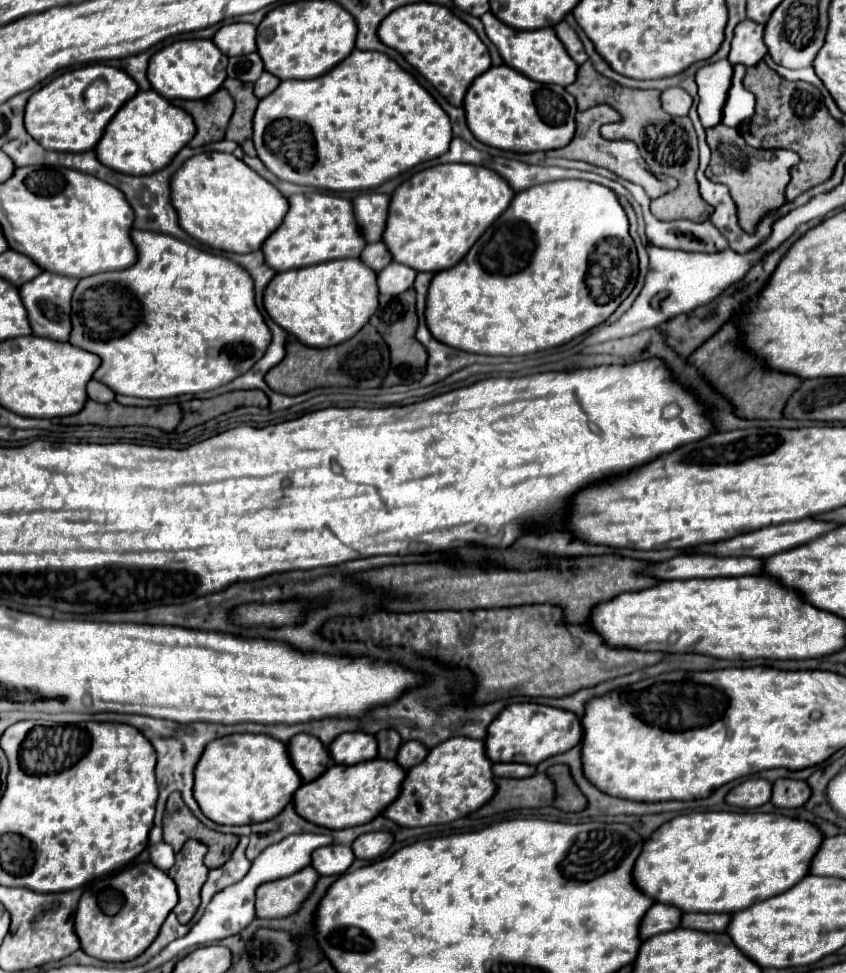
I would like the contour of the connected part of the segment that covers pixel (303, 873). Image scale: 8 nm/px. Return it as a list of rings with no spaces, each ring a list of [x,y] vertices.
[[[306,866],[298,874],[262,884],[256,890],[256,916],[286,918],[286,914],[294,914],[314,890],[318,878],[318,872],[312,866]]]

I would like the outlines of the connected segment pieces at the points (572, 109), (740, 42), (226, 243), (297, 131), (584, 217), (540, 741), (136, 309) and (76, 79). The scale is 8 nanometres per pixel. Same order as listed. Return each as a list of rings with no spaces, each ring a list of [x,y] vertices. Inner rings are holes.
[[[504,64],[492,66],[470,84],[464,96],[464,112],[476,140],[510,152],[562,148],[572,140],[576,130],[576,102],[564,88],[538,84]]]
[[[752,20],[740,22],[734,30],[734,40],[732,40],[732,50],[728,54],[728,62],[732,66],[736,64],[742,64],[746,68],[756,66],[766,54],[762,36],[764,36],[762,24],[756,24]]]
[[[202,152],[192,156],[174,174],[170,186],[172,186],[172,204],[178,210],[180,226],[196,240],[226,252],[248,254],[260,250],[262,242],[266,240],[266,234],[272,234],[274,226],[282,222],[282,214],[286,214],[286,198],[282,196],[282,192],[268,180],[258,176],[242,160],[224,152]]]
[[[354,50],[328,74],[314,80],[284,80],[274,94],[260,100],[254,114],[254,146],[258,158],[280,180],[320,190],[372,190],[416,164],[444,154],[452,132],[448,114],[416,78],[382,52]]]
[[[562,178],[518,192],[502,214],[502,222],[498,218],[458,266],[432,278],[426,298],[426,324],[438,342],[458,350],[492,356],[532,354],[566,344],[606,322],[628,298],[636,278],[638,254],[616,192],[596,182]]]
[[[534,702],[510,704],[506,706],[488,726],[486,734],[486,756],[492,762],[522,762],[522,764],[538,764],[550,756],[562,754],[574,748],[582,738],[580,718],[572,712],[542,706]],[[570,726],[570,730],[568,730]]]
[[[132,230],[132,242],[138,250],[138,262],[134,266],[130,266],[126,270],[118,270],[118,272],[102,272],[102,274],[82,278],[74,290],[74,296],[72,296],[70,344],[84,348],[88,352],[94,352],[102,358],[102,366],[94,374],[96,380],[110,386],[116,394],[158,400],[158,398],[172,398],[172,396],[182,396],[182,394],[200,394],[200,392],[216,390],[216,388],[224,386],[226,382],[232,382],[234,378],[242,376],[246,370],[250,370],[250,366],[254,366],[262,358],[262,354],[266,352],[266,346],[270,346],[270,328],[266,326],[266,322],[264,322],[264,318],[256,306],[254,280],[250,278],[250,274],[242,266],[230,262],[228,258],[198,250],[198,248],[194,248],[182,240],[176,240],[176,238],[170,238],[164,234]]]
[[[104,64],[82,66],[56,76],[38,92],[34,92],[26,104],[24,124],[28,134],[46,150],[88,152],[94,150],[112,116],[136,92],[138,84],[118,68]]]

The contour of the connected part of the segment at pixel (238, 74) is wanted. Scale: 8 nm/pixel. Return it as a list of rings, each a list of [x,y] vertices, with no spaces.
[[[256,52],[238,56],[238,58],[230,58],[230,64],[228,64],[230,78],[238,78],[242,82],[256,82],[262,72],[264,72],[264,64]]]

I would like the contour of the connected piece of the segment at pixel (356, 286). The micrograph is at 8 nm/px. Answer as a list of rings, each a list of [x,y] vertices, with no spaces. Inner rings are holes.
[[[352,258],[278,272],[264,290],[264,308],[278,326],[306,346],[342,344],[356,336],[378,308],[376,274]]]

